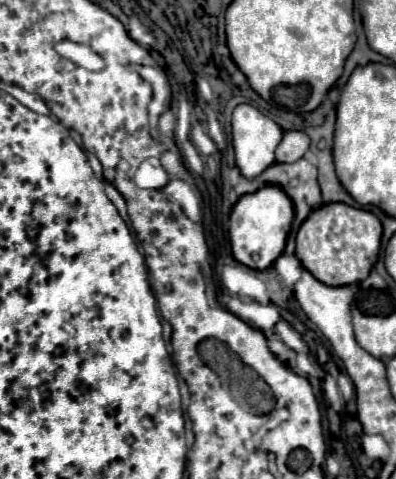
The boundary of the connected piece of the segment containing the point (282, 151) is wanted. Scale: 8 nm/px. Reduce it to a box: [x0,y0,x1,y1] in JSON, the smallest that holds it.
[275,130,309,162]

